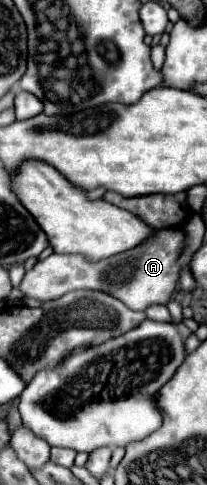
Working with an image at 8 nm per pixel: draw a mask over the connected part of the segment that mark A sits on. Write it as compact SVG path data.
M158 229L156 235L152 235L132 251L106 257L98 263L90 263L82 255L52 253L48 259L38 261L30 271L26 271L18 289L24 297L38 301L52 301L76 289L98 289L108 295L114 295L134 311L146 311L150 305L166 305L180 279L182 265L178 259L184 247L184 239L184 229Z

